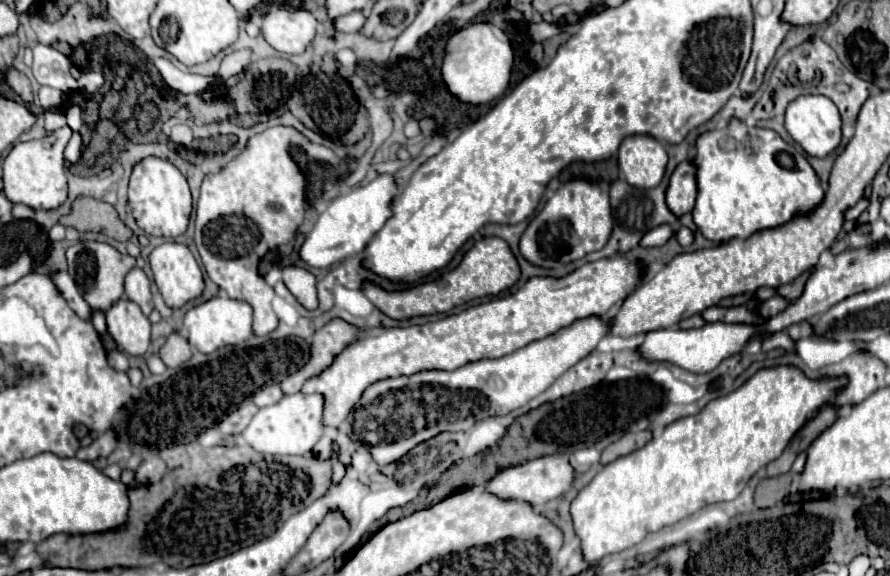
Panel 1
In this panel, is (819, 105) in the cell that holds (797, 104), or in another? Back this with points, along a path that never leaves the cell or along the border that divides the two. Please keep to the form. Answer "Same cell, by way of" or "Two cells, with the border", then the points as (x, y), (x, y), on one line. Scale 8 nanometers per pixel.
Same cell, by way of (808, 104)

